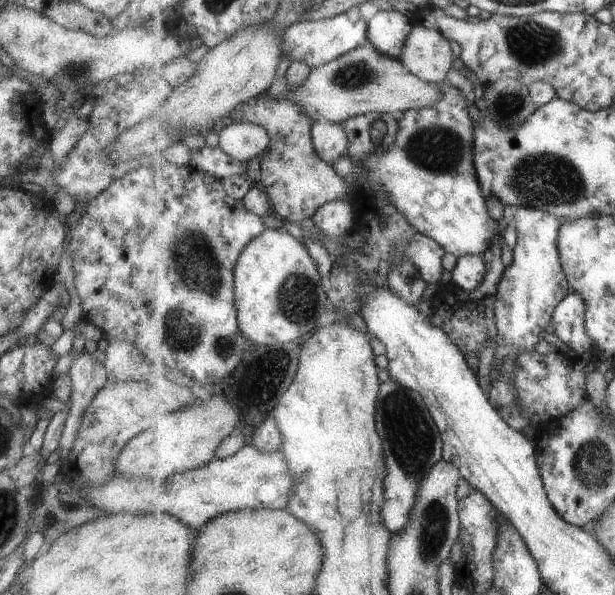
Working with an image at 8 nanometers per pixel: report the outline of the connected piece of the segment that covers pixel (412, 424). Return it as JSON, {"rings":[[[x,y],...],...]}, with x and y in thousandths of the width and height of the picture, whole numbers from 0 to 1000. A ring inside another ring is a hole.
{"rings":[[[639,637],[618,645],[611,718],[624,739],[626,770],[631,776],[626,810],[631,840],[621,855],[621,866],[628,882],[644,899],[667,884],[670,859],[680,847],[685,812],[711,776],[722,770],[722,739],[689,667]]]}

